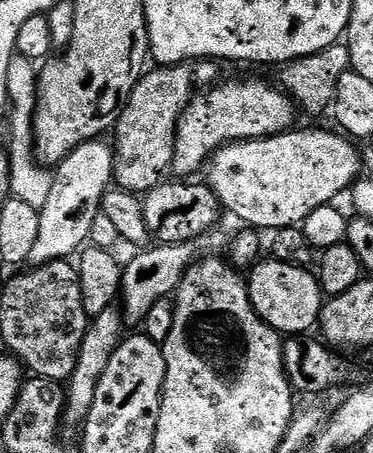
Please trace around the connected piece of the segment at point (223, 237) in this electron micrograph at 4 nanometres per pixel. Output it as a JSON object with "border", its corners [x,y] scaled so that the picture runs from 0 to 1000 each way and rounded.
{"border":[[[576,503],[536,521],[528,534],[485,534],[458,543],[413,539],[405,541],[405,552],[373,550],[362,570],[327,592],[322,682],[335,709],[389,713],[397,689],[416,675],[418,662],[456,658],[475,642],[480,627],[488,625],[488,611],[499,607],[499,594],[520,585],[534,567],[531,547],[552,552],[542,556],[595,556],[609,550],[609,543],[611,517],[603,517],[595,503]]]}

